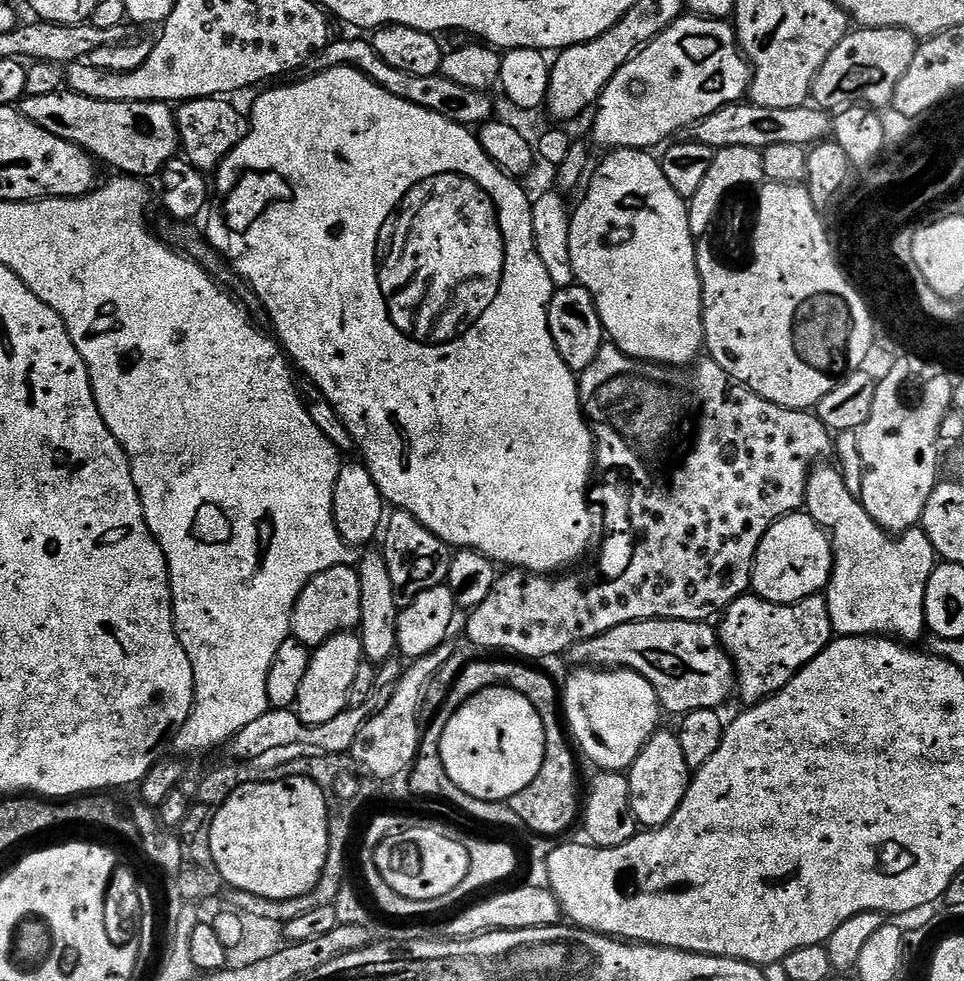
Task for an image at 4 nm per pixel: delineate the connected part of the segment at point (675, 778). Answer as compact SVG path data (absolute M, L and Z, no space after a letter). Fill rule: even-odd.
M658 730L648 739L638 758L634 758L632 767L626 772L632 816L644 830L660 828L670 822L670 818L674 818L674 810L682 806L682 798L688 789L690 769L686 766L686 758L682 754L679 735L675 731L664 731Z

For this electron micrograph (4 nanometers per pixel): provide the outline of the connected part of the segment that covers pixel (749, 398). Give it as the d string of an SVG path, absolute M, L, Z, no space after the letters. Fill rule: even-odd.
M605 343L603 348L598 350L598 358L594 358L594 362L590 362L590 366L586 366L584 372L579 373L578 383L580 386L580 406L584 410L584 418L588 422L589 428L592 429L592 439L596 442L596 463L595 467L600 468L608 476L624 476L624 493L620 496L617 504L612 504L608 508L608 512L612 515L613 524L608 528L608 537L600 544L600 561L597 562L596 568L592 568L589 572L572 572L576 570L568 570L563 574L541 574L538 572L526 572L523 570L504 570L497 575L494 582L494 590L490 590L490 595L482 602L482 606L471 609L467 613L468 616L468 636L467 643L472 644L481 650L493 648L496 654L511 654L516 658L527 658L532 662L540 662L543 656L556 656L567 653L568 649L573 648L578 642L594 638L598 634L606 634L606 630L614 630L614 626L622 626L630 622L638 622L639 620L699 620L701 622L711 621L711 616L719 617L727 610L738 597L745 595L752 586L752 563L756 560L756 551L762 542L762 538L766 534L766 530L770 530L770 526L775 520L781 520L784 516L791 516L794 512L799 512L804 508L804 495L806 494L806 482L808 481L808 473L813 467L821 463L823 456L828 456L832 452L833 433L829 432L828 427L820 420L820 417L808 410L798 408L783 408L774 402L770 402L766 398L762 398L758 394L754 394L742 384L737 384L731 380L726 374L726 370L722 370L722 366L718 366L718 362L714 362L711 358L700 358L691 366L669 366L667 364L654 364L647 360L636 360L633 356L627 356L621 348L617 348L615 344Z

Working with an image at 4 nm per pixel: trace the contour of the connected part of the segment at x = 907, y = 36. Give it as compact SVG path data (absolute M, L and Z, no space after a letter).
M862 28L849 31L847 36L830 50L830 58L822 62L822 70L812 83L811 103L821 110L832 110L837 106L855 102L873 110L887 109L892 95L902 82L902 74L914 59L918 40L904 28Z

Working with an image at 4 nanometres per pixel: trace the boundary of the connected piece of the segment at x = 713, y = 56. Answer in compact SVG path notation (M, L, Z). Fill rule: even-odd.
M691 14L679 16L668 29L662 34L658 34L658 38L654 38L641 52L636 53L636 57L630 62L626 62L626 66L622 66L622 70L618 70L618 74L614 74L614 78L610 78L610 82L604 88L604 93L602 93L594 108L596 117L592 120L592 140L598 147L604 148L603 150L615 150L617 148L655 149L655 144L661 143L660 145L663 145L665 142L671 141L682 129L689 128L691 124L696 124L702 118L717 112L718 109L725 108L727 104L743 101L749 83L750 65L745 60L744 53L740 51L740 45L736 42L736 29L728 20L711 20L705 16L693 16Z

